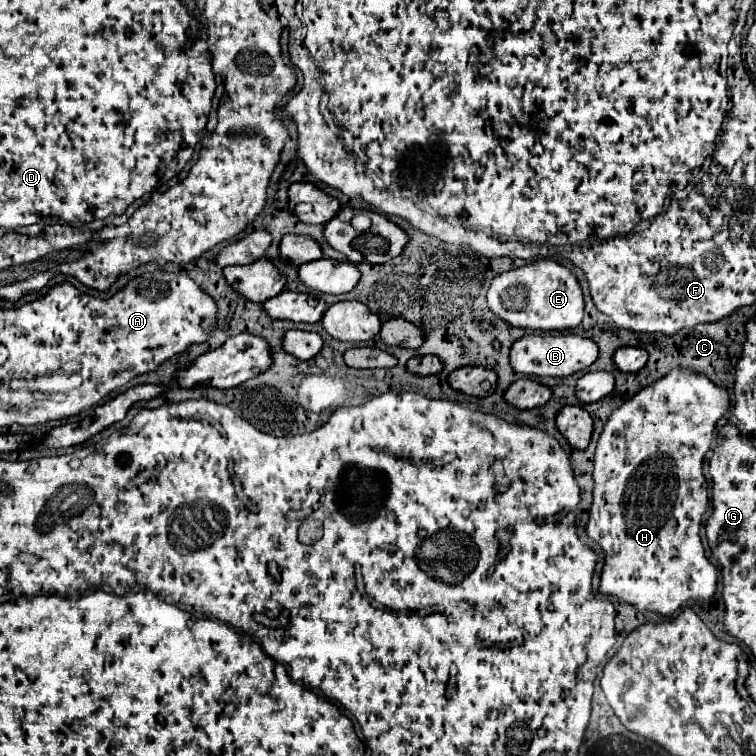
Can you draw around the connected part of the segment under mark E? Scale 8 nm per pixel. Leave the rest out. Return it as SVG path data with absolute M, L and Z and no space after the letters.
M551 259L527 263L523 267L499 273L491 281L487 303L489 309L505 323L539 333L575 329L583 319L583 291L575 275Z

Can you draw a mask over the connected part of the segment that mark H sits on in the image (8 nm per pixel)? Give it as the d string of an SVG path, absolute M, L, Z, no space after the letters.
M673 369L665 377L661 377L655 383L643 387L641 391L637 391L633 397L629 397L621 407L617 407L609 415L609 419L607 419L601 435L599 435L597 449L595 449L595 459L593 459L593 463L595 463L595 471L593 471L593 481L595 481L593 505L591 505L591 511L589 511L589 523L585 527L587 535L595 543L599 543L603 553L605 553L603 571L601 571L601 583L599 583L599 591L603 595L613 595L619 601L635 607L637 611L653 611L653 613L659 613L663 617L669 617L669 615L677 613L681 609L681 605L685 605L687 601L711 601L711 597L715 593L715 587L717 587L717 569L707 559L705 547L703 547L701 537L699 537L701 521L703 521L703 515L705 515L705 511L709 507L707 481L703 477L703 459L705 459L705 453L711 447L715 424L727 409L729 409L729 393L727 393L727 389L719 387L717 383L713 383L705 373L695 373L691 369Z

